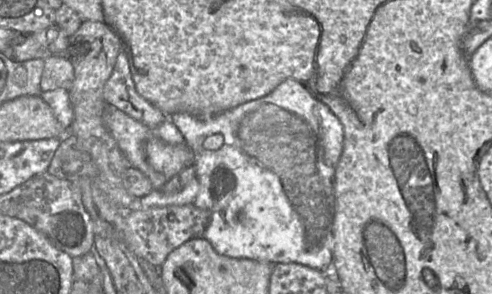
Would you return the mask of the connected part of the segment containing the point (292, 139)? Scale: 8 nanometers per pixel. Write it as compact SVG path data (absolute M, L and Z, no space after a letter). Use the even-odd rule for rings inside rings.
M286 79L268 95L246 102L231 110L211 117L196 117L188 113L175 113L167 116L179 129L185 138L185 143L193 149L196 177L199 181L199 191L193 204L210 212L210 221L202 235L222 255L232 258L247 258L267 263L299 263L326 273L327 269L334 274L334 176L340 160L344 144L344 128L336 115L321 101L315 98L306 87L293 79ZM213 135L222 135L222 144L218 149L204 147L206 138Z

